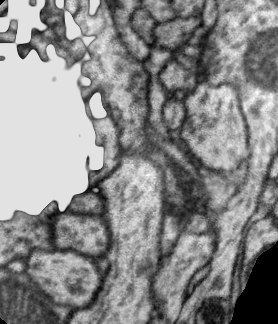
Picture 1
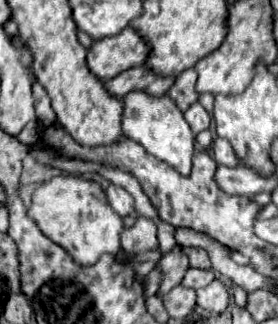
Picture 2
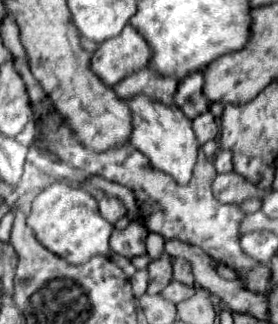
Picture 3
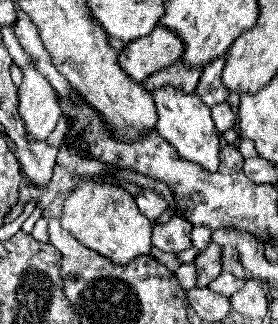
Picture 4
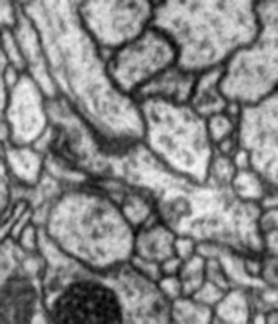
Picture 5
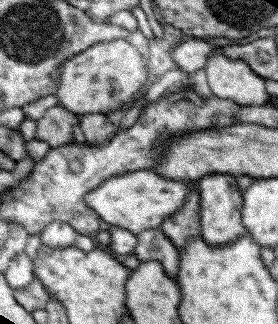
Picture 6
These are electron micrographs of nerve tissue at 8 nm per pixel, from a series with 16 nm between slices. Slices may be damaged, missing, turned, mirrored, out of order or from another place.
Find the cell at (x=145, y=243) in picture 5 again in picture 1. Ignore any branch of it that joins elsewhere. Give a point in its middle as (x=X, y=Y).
(x=174, y=76)

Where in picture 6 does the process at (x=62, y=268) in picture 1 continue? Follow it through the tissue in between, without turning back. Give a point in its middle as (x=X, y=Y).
(x=269, y=210)

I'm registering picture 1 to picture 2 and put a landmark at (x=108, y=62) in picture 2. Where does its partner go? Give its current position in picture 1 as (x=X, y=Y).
(x=89, y=230)

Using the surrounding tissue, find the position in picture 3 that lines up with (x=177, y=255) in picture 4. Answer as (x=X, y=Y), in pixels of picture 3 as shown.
(x=133, y=260)

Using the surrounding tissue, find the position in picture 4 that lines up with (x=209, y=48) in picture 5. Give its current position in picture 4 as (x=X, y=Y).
(x=216, y=36)

